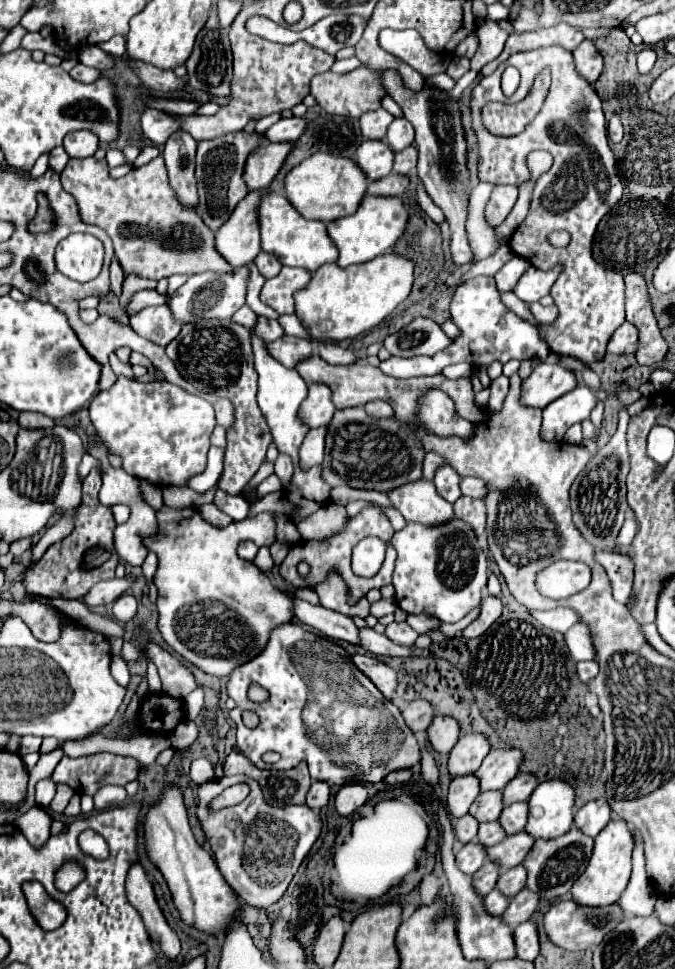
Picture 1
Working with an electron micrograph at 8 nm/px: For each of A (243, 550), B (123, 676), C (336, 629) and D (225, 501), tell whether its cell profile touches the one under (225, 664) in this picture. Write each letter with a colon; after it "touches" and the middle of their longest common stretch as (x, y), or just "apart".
A: touches (239, 556)
B: apart
C: touches (294, 607)
D: touches (241, 520)

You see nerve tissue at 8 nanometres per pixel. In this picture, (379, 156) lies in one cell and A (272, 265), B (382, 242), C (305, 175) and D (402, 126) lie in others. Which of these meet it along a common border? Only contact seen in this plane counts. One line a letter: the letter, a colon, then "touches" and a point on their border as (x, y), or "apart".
A: apart
B: apart
C: touches (359, 170)
D: touches (388, 146)

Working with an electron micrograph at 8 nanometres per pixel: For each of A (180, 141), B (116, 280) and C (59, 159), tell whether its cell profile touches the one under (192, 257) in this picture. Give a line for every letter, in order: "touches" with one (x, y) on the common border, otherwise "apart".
A: touches (173, 189)
B: touches (120, 264)
C: touches (65, 166)

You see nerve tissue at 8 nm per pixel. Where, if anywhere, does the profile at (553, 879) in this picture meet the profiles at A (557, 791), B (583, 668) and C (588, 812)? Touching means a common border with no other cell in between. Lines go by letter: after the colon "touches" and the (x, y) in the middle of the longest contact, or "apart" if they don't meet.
A: touches (554, 837)
B: apart
C: touches (582, 832)

